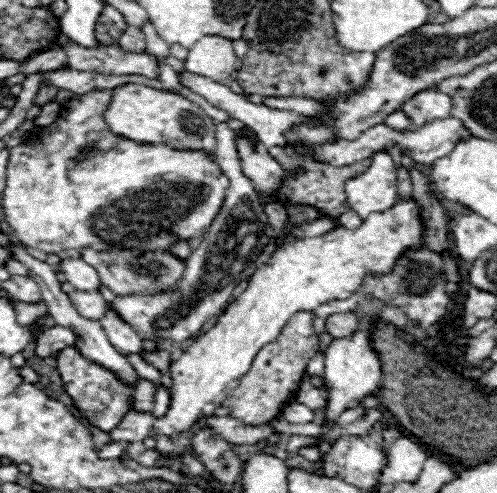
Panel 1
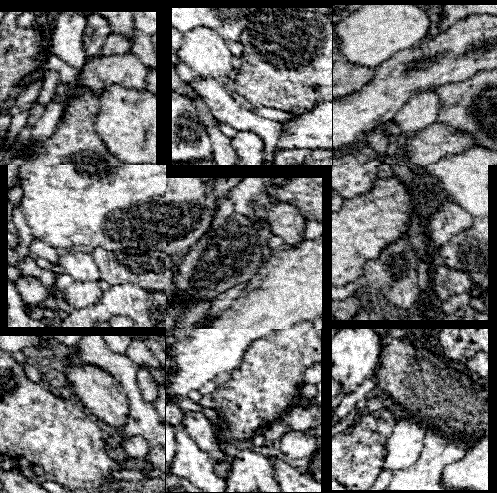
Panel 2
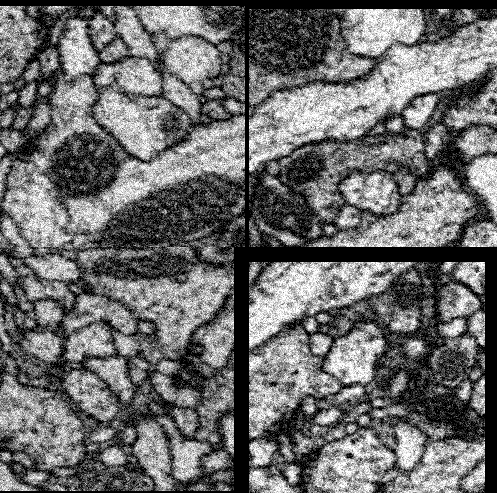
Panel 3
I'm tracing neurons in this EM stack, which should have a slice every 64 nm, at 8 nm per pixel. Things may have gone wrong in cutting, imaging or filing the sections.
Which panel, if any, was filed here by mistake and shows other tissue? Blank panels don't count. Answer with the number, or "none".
none

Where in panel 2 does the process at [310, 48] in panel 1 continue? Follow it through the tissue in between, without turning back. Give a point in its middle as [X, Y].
[293, 58]

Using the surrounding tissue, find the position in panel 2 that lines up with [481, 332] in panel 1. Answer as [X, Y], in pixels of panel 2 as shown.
[457, 309]

